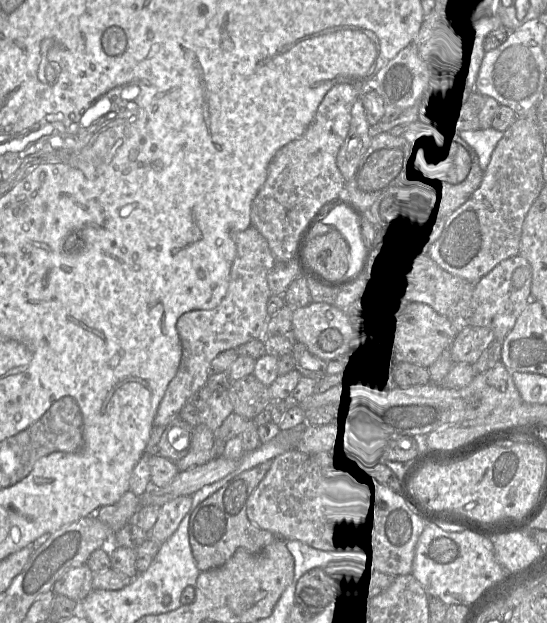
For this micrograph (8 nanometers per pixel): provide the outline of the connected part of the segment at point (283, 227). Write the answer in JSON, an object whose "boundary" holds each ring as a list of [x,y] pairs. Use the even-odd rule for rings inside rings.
{"boundary":[[[342,83],[333,86],[318,106],[305,133],[283,146],[272,159],[266,180],[252,201],[251,226],[265,237],[276,262],[285,262],[293,258],[296,260],[300,240],[309,226],[325,209],[344,199],[339,196],[345,187],[345,180],[337,166],[337,155],[348,135],[352,108],[360,95],[361,90],[351,84]]]}

